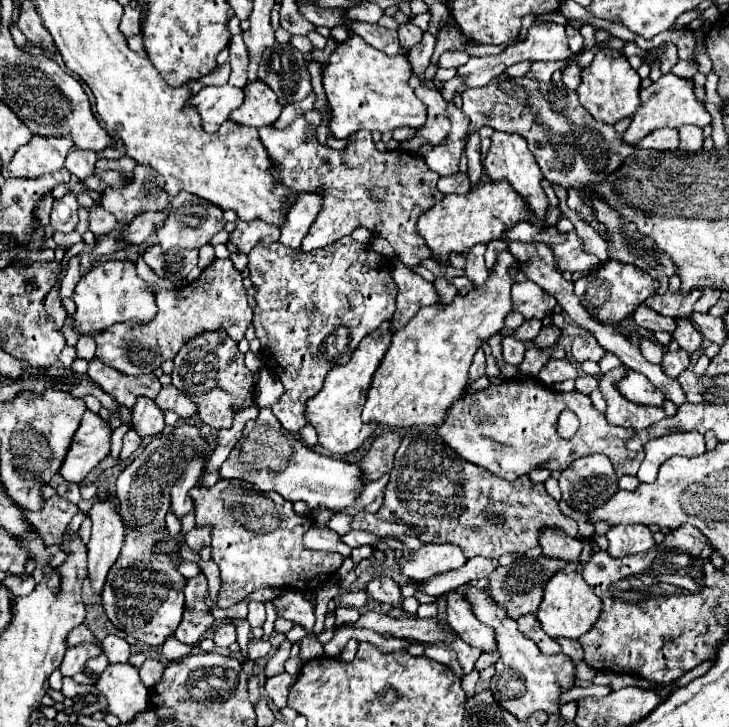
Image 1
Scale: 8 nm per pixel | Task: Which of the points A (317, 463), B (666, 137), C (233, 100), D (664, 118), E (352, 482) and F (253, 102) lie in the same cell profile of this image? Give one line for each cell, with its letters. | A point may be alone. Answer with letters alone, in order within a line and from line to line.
A E
B
C
D
F

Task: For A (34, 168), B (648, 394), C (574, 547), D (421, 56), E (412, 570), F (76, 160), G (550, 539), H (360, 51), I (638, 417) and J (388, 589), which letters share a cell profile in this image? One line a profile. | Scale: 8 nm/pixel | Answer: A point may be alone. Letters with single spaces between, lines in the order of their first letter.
A
B
C G
D
E
F
H
I
J

